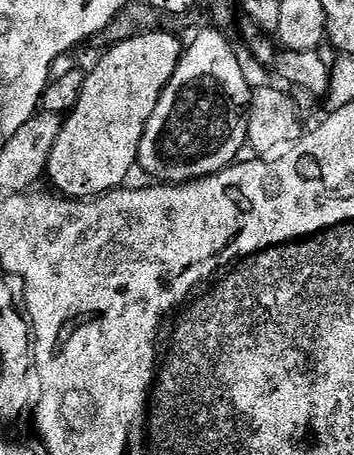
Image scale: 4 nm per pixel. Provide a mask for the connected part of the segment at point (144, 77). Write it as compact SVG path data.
M154 32L141 38L129 38L129 42L121 42L100 55L103 57L96 62L95 69L87 72L81 98L64 119L61 134L49 156L45 176L48 181L51 179L50 187L56 193L86 200L92 196L102 196L104 192L113 192L126 181L123 179L130 174L131 167L136 167L139 159L145 126L149 118L153 118L153 110L157 110L157 102L183 57L185 44L179 38L173 32Z

